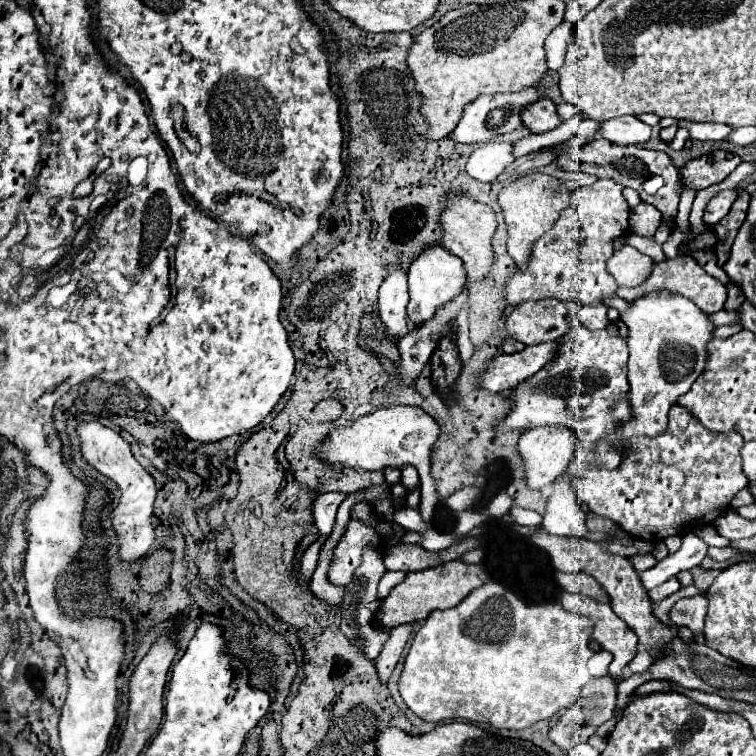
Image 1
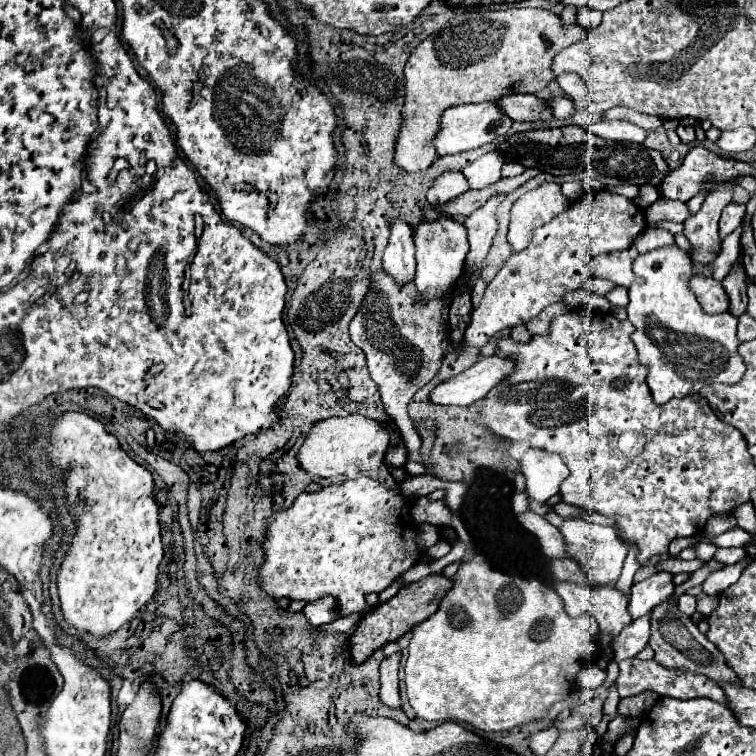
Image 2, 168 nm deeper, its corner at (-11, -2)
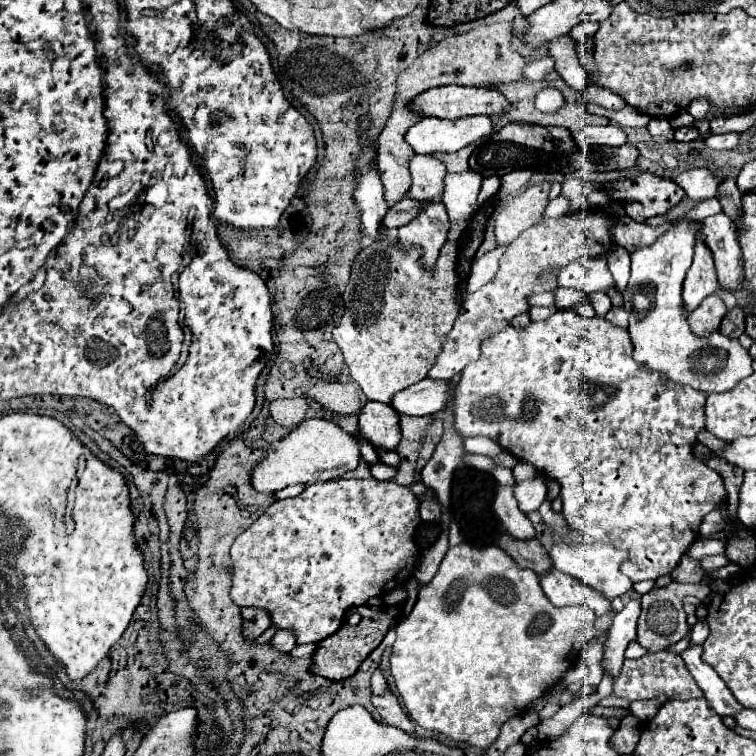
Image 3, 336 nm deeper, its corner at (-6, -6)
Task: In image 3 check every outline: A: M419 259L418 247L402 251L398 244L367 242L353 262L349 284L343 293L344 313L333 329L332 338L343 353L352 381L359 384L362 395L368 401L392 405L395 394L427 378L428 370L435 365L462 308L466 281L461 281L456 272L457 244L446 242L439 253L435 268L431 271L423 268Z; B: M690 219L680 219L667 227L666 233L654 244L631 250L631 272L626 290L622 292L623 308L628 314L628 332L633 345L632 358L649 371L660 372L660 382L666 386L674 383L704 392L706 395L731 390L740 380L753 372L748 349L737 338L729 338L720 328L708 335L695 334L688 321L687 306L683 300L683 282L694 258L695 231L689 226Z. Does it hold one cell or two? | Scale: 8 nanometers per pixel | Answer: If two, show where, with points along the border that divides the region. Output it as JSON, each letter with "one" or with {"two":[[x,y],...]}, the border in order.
{"A":"one","B":"one"}

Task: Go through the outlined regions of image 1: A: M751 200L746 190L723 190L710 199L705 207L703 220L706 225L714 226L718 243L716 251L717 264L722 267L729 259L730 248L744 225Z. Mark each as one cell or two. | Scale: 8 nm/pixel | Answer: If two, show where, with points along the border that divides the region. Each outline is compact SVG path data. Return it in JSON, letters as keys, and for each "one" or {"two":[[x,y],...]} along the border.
{"A":{"two":[[736,190],[737,195],[728,212],[714,227]]}}

